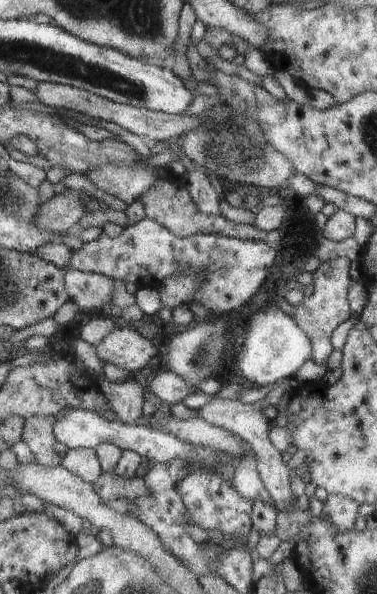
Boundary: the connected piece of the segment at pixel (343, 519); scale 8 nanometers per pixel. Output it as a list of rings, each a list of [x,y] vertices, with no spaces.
[[[329,495],[323,503],[321,516],[335,527],[335,530],[347,532],[353,529],[358,517],[358,504],[343,495]]]

